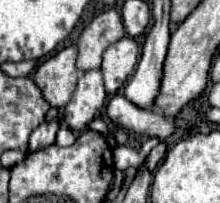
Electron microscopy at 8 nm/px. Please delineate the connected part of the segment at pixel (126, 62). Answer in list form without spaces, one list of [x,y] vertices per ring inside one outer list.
[[[122,37],[116,43],[112,43],[104,51],[104,61],[102,61],[102,75],[106,83],[106,93],[114,95],[120,91],[128,75],[134,71],[134,65],[138,63],[140,57],[140,47],[132,37]]]

